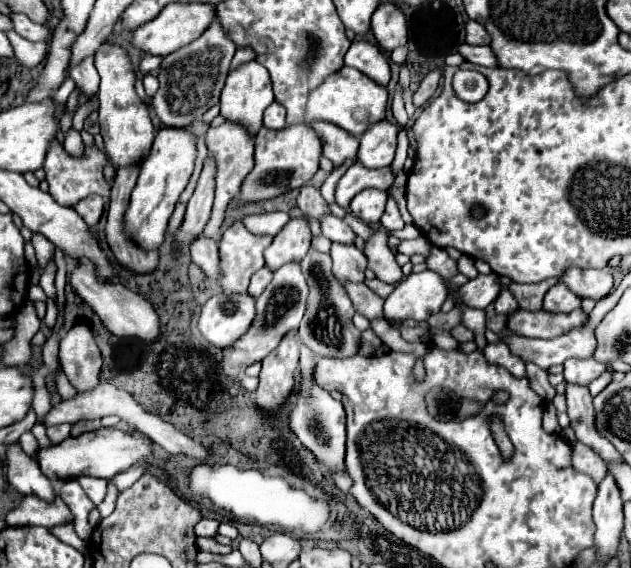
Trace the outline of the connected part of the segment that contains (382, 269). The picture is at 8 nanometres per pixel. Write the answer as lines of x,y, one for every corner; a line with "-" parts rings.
374,230
374,234
366,240
364,256
368,260
368,268
376,274
378,280
388,284
396,284
402,280
402,270
388,246
388,234
384,230

